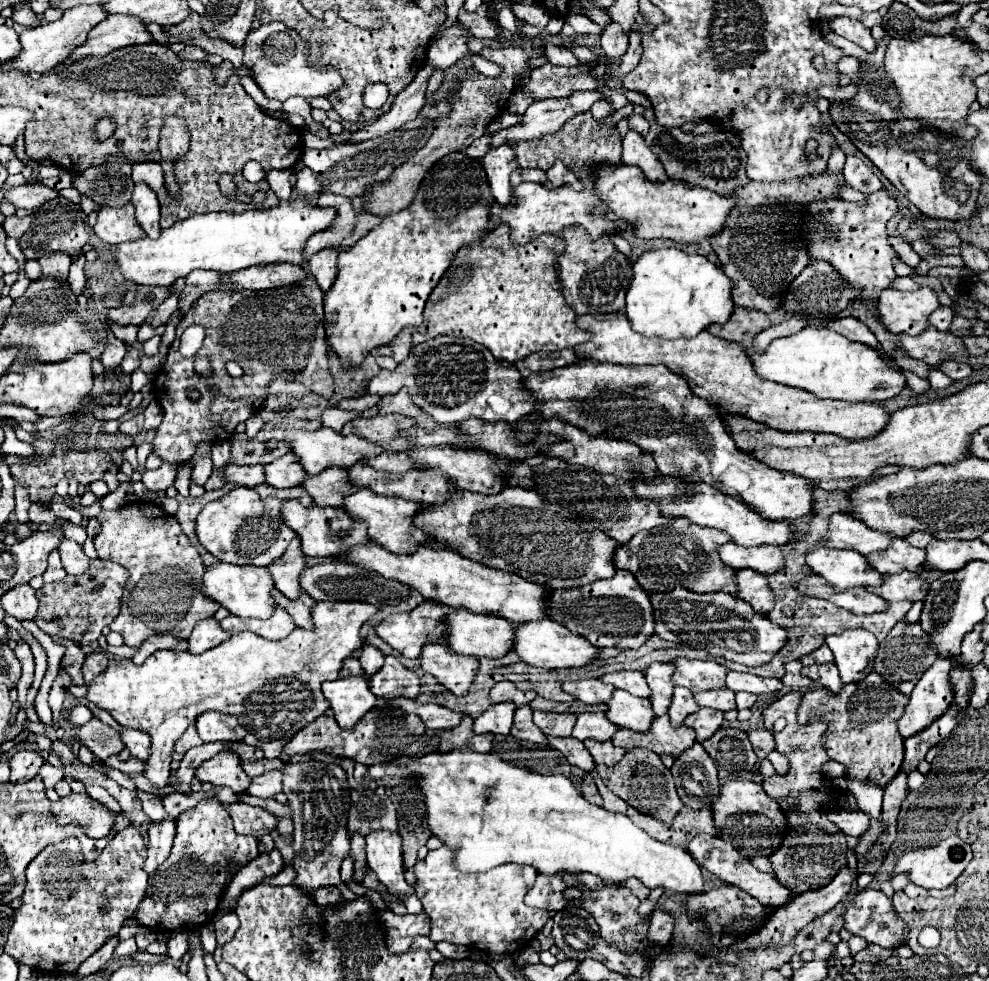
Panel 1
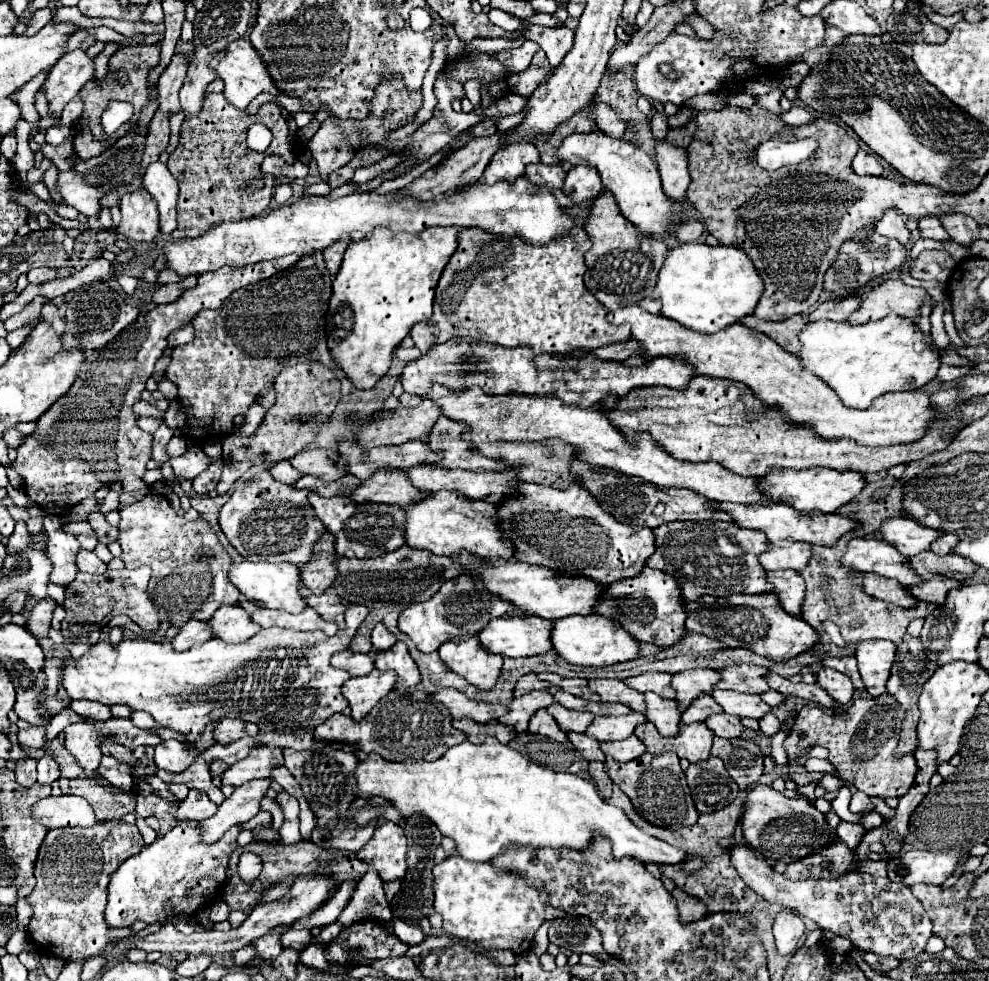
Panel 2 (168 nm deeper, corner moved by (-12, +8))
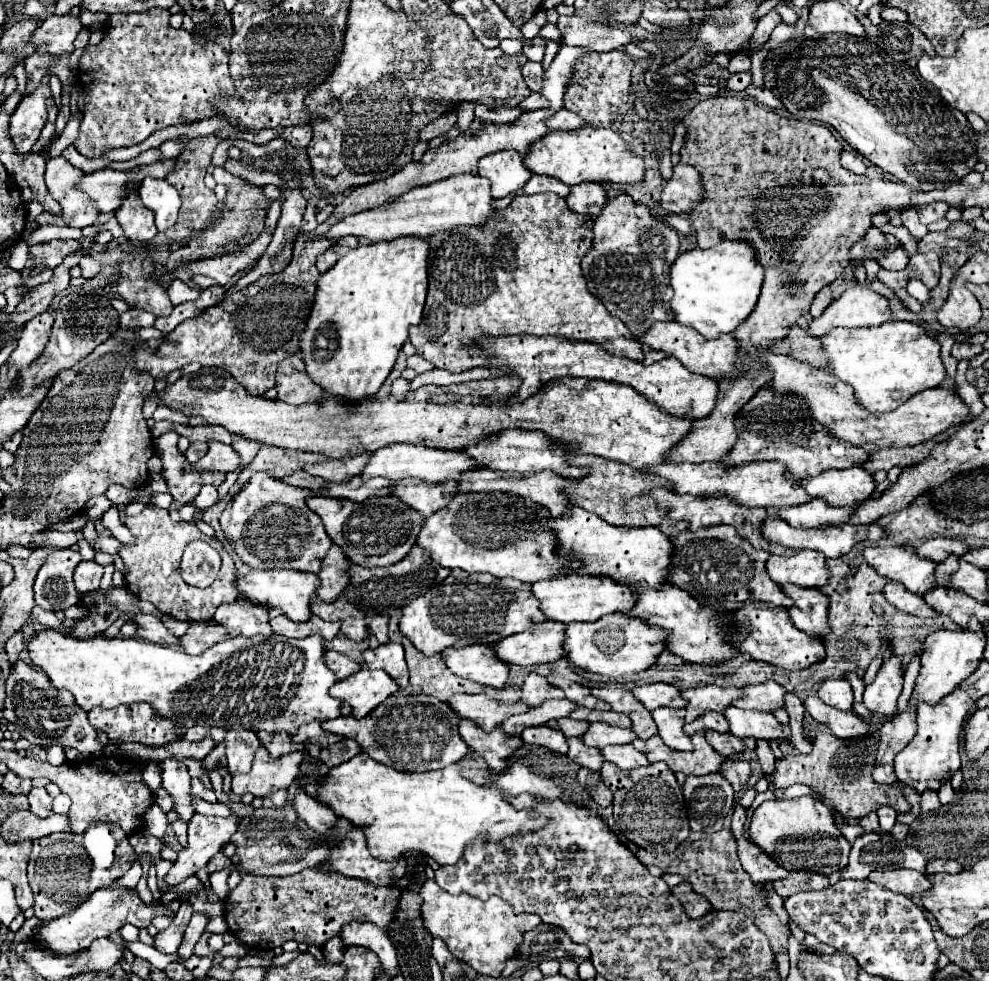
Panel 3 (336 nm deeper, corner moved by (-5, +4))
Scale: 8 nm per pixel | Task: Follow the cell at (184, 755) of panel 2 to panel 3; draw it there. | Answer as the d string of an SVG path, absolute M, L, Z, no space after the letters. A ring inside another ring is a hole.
M175 756L161 760L159 766L161 766L163 788L175 798L173 808L177 810L181 820L189 822L193 816L193 808L191 808L191 794L189 794L191 776L187 772L187 766L181 760L177 760Z

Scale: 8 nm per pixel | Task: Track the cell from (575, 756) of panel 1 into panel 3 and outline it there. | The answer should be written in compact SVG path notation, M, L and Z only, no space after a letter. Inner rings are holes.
M569 738L567 744L569 744L567 756L569 756L571 760L575 760L577 764L581 764L581 766L585 766L585 768L589 768L589 770L599 770L599 768L601 768L603 756L601 756L599 750L585 746L585 742L583 742L581 738Z

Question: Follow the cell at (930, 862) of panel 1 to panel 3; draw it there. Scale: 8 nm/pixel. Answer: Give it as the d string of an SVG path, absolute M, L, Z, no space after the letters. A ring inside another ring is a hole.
M895 868L895 870L887 870L887 872L873 872L873 876L869 876L869 880L873 880L875 884L883 884L891 892L905 894L905 896L925 892L933 886L927 878L927 874L911 870L911 868Z

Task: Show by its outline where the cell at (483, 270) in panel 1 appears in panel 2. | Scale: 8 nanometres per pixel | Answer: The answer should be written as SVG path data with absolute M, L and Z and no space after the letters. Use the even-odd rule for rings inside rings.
M565 207L562 208L562 212L574 219L580 219L580 226L572 228L568 236L560 236L560 240L552 240L552 244L544 246L524 244L520 236L500 236L480 228L462 228L458 232L458 248L450 256L450 262L446 264L436 288L434 316L428 322L422 322L422 326L414 324L410 332L418 350L424 354L432 346L442 344L456 336L470 336L476 340L508 348L528 346L534 352L548 352L548 354L594 350L600 346L630 340L628 326L608 324L606 320L608 308L604 308L604 304L600 304L596 296L592 296L592 292L588 292L584 286L584 272L586 272L584 254L590 248L590 239L584 226L591 208Z

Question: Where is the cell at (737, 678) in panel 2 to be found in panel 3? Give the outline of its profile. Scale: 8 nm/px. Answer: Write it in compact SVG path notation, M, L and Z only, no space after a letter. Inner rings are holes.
M767 680L767 682L761 682L761 684L747 684L741 690L743 690L745 698L733 700L735 706L763 710L763 712L771 712L771 710L783 706L785 688L779 686L773 680Z

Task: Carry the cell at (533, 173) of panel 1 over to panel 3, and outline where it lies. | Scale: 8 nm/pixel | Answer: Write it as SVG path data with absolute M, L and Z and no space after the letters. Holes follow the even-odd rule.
M533 174L533 178L525 184L525 194L537 194L537 192L555 192L559 196L567 196L569 194L569 186L563 184L557 178Z

